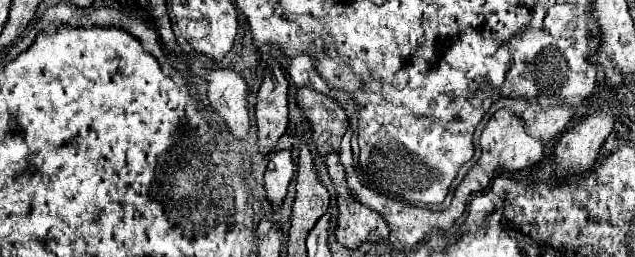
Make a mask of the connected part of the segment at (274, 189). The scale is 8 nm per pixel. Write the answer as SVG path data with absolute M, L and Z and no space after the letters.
M283 149L269 155L269 163L265 171L265 189L273 205L281 205L281 201L285 199L285 193L293 175L295 175L295 163L291 157L291 151Z

